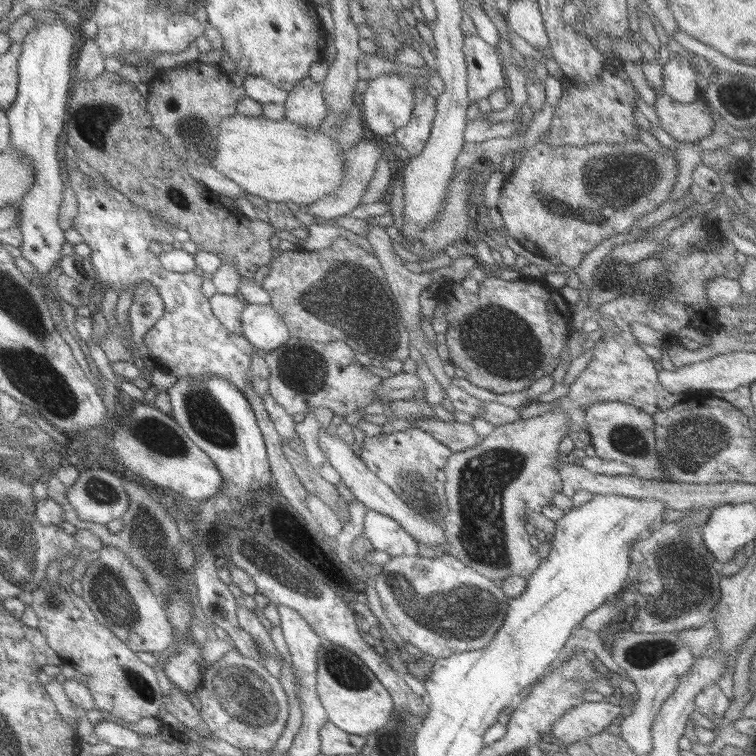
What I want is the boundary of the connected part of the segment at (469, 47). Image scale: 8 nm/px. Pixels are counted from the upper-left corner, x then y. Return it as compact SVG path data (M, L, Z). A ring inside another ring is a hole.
M466 35L462 42L466 58L468 98L472 104L484 101L490 93L507 88L505 67L497 48L493 48L477 35Z

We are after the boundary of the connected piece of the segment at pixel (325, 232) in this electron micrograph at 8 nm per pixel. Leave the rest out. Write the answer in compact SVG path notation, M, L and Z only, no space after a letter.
M318 221L309 226L309 238L302 240L301 246L305 247L305 251L320 251L328 249L336 238L344 237L348 241L352 241L371 256L375 256L376 252L372 249L372 245L366 237L358 236L354 232L345 230L340 226L331 226L323 221Z

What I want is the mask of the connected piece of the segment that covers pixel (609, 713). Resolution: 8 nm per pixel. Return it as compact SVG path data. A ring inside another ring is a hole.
M583 700L568 713L565 713L554 725L551 734L568 746L576 742L586 741L592 734L609 729L621 719L619 706L601 702L588 702Z

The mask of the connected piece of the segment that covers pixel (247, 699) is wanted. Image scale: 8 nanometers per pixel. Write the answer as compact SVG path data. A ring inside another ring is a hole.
M236 649L229 650L216 663L212 663L204 670L202 684L198 688L196 698L200 702L201 720L214 738L224 740L234 749L238 748L251 754L268 754L273 750L287 726L288 696L286 696L279 679L272 676L264 665L240 654Z

